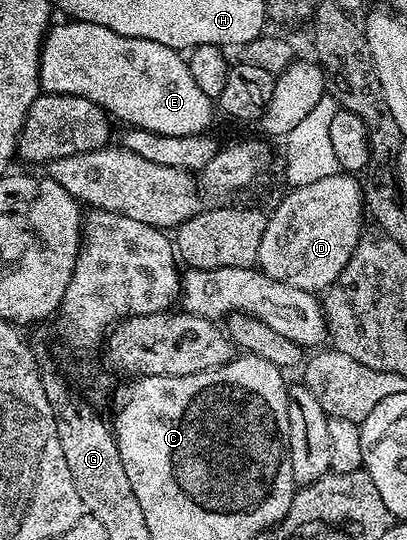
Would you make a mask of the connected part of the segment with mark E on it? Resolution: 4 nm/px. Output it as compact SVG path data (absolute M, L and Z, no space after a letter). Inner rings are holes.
M78 21L63 22L67 23L56 22L43 36L39 86L46 94L85 97L102 107L108 116L116 120L119 118L128 128L181 138L186 135L202 135L208 130L211 118L217 115L216 108L213 106L213 100L205 97L201 89L197 89L193 77L189 74L187 60L180 52L157 41L113 33L113 29L105 29L105 25Z

